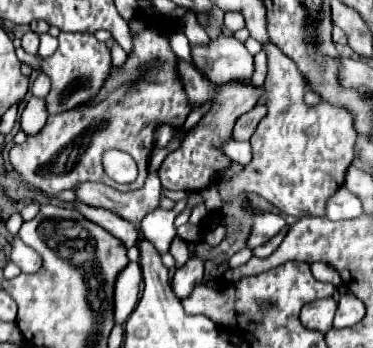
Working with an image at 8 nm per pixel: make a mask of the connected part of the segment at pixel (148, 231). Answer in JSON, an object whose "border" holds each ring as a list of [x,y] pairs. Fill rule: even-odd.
{"border":[[[191,190],[186,191],[186,197],[176,202],[175,207],[171,210],[165,208],[157,208],[153,214],[147,214],[141,228],[145,234],[145,238],[149,242],[153,242],[153,246],[163,254],[169,250],[169,244],[171,244],[171,238],[177,234],[175,232],[174,220],[177,215],[182,212],[188,202],[190,196],[195,192]]]}

